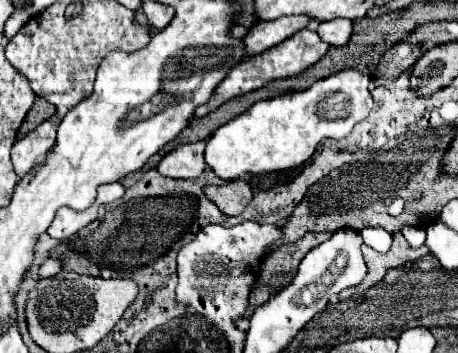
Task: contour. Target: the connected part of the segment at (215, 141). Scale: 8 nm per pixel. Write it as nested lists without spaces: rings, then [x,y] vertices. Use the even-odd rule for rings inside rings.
[[[339,71],[329,79],[313,83],[307,91],[259,101],[209,137],[205,161],[225,181],[237,179],[243,173],[261,175],[297,169],[311,159],[323,139],[347,137],[369,115],[373,107],[369,83],[371,77],[361,71]]]

